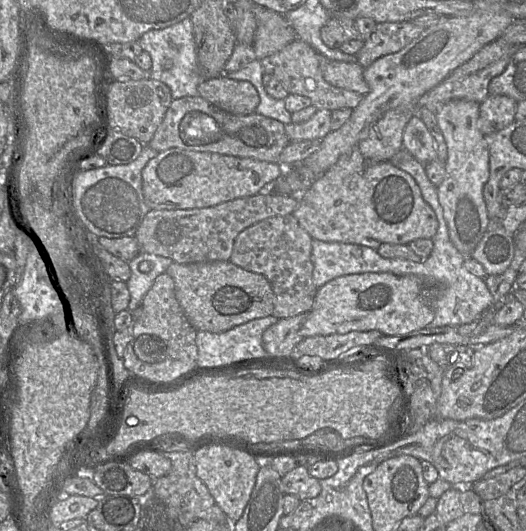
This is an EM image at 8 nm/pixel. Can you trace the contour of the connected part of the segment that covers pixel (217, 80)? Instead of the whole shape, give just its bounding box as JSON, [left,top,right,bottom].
[197,76,259,115]

